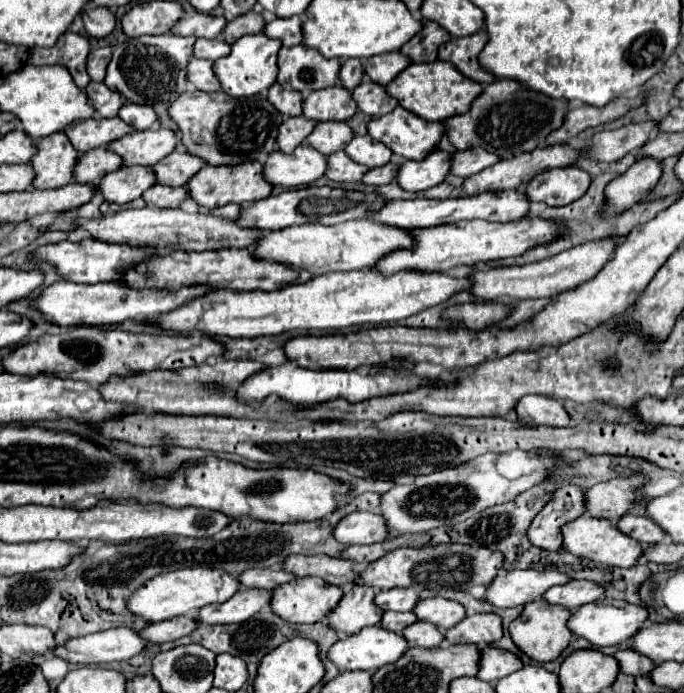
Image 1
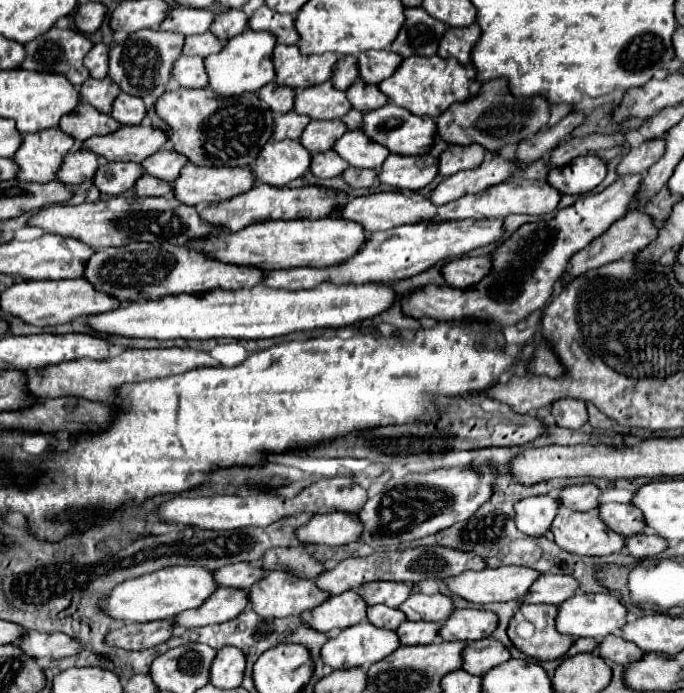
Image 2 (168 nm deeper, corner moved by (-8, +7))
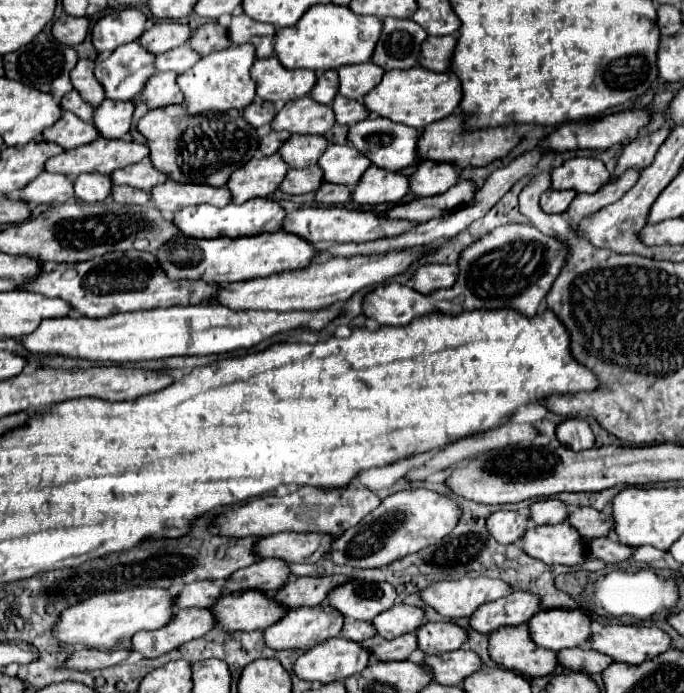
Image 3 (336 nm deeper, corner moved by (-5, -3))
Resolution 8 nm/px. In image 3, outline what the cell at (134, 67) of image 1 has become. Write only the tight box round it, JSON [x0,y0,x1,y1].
[95,41,155,101]

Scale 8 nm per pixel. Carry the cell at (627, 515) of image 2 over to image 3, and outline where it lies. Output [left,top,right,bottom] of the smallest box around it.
[569,507,611,539]

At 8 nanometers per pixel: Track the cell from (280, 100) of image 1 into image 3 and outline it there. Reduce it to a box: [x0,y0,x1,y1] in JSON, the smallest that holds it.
[243,101,277,129]

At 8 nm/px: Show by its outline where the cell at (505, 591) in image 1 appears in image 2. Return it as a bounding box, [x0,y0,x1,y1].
[444,565,538,605]

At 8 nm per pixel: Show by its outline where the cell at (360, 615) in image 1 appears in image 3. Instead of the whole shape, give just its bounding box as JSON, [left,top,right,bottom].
[265,605,343,649]

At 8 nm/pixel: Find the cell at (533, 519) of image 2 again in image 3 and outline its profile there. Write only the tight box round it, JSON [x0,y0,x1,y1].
[487,511,529,543]

